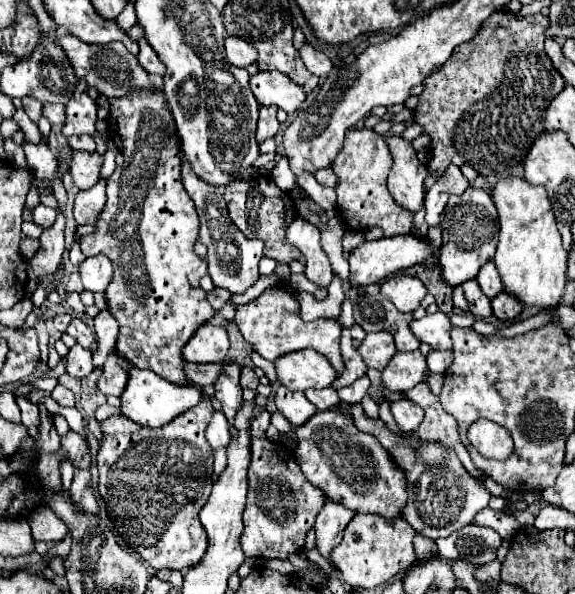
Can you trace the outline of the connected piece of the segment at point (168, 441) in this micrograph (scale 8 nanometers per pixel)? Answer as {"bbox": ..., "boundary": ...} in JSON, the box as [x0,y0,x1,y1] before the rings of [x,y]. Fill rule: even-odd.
{"bbox":[97,391,215,571],"boundary":[[[203,391],[203,399],[189,409],[187,413],[175,417],[175,421],[151,429],[143,427],[123,413],[111,415],[107,421],[101,423],[105,433],[105,441],[97,453],[99,465],[99,493],[107,503],[107,513],[119,531],[119,535],[133,547],[155,571],[159,569],[185,569],[203,557],[207,549],[207,535],[199,521],[199,511],[207,503],[211,493],[211,477],[213,477],[213,455],[215,451],[205,439],[205,429],[215,413],[213,397]]]}

